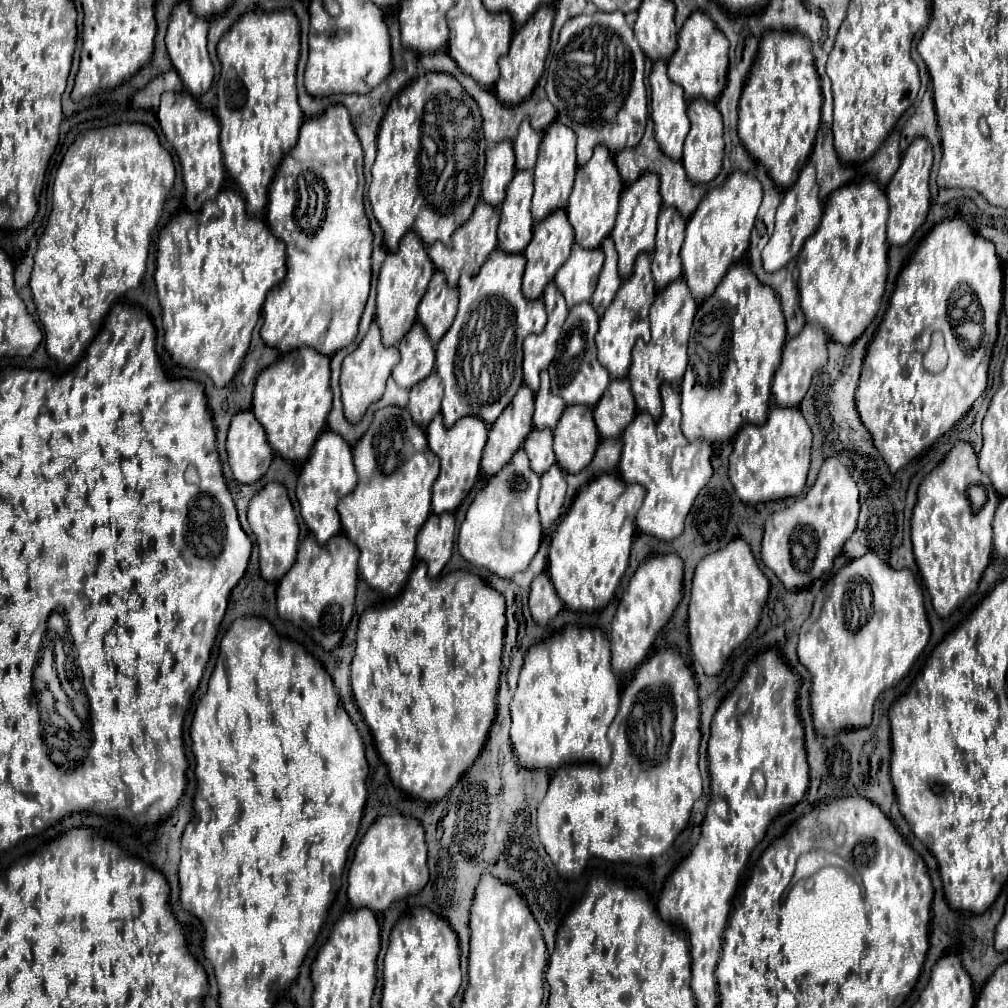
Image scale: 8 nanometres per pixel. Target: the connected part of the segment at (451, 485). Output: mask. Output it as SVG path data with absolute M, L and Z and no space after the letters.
M436 416L436 420L432 420L432 424L426 428L426 436L432 452L440 458L440 474L432 486L432 512L454 512L478 480L478 462L488 438L488 428L480 418L468 416L460 418L452 428L446 430L442 416Z

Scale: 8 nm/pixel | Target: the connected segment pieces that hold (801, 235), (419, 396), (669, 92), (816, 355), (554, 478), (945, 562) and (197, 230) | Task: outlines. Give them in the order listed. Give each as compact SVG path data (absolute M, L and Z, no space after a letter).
M808 162L800 172L798 182L784 194L784 198L778 206L774 234L762 250L762 260L764 260L766 272L776 272L782 266L786 266L792 258L796 258L800 248L804 246L804 240L818 228L820 216L822 216L822 202L820 202L818 194L820 194L820 186L816 182L816 170L814 170L814 164Z
M432 372L426 380L422 380L410 390L408 412L418 426L426 428L430 420L440 412L442 394L444 394L444 384L436 372Z
M656 60L650 74L650 88L654 136L660 144L660 150L668 158L680 162L690 120L686 116L686 100L682 88L672 84L666 76L666 62Z
M806 324L796 338L792 338L790 342L786 342L780 368L776 370L774 380L772 380L772 396L774 396L776 406L788 406L788 408L792 408L792 406L798 406L802 402L802 398L806 396L806 392L810 388L814 372L818 368L822 368L826 364L826 360L828 360L826 344L828 344L828 336L816 324Z
M554 464L544 476L540 476L540 480L542 488L538 498L538 512L540 512L542 536L548 536L564 514L562 506L566 496L566 472Z
M956 442L946 460L938 468L934 468L920 484L918 502L912 514L912 548L924 586L930 592L934 610L942 618L950 616L958 606L964 604L966 598L970 598L978 590L982 572L986 570L992 558L992 518L998 502L1000 496L990 484L988 476L980 472L976 452L968 442Z
M220 190L214 200L208 200L198 214L184 212L162 230L156 256L156 290L164 322L164 348L176 366L204 372L218 388L226 386L242 368L250 348L252 330L260 318L266 294L276 288L286 276L284 244L270 232L262 218L248 216L240 192Z

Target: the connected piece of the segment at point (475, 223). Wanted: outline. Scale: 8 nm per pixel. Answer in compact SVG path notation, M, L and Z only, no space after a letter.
M480 200L478 206L476 206L476 212L472 214L472 218L454 232L452 248L446 248L442 242L436 242L436 244L428 246L428 254L430 254L436 270L444 272L448 286L458 286L458 278L460 278L464 268L470 268L472 272L480 270L480 264L484 264L484 260L488 260L488 256L498 246L498 238L496 238L498 224L500 224L500 212L496 208L490 208L488 204L484 204Z

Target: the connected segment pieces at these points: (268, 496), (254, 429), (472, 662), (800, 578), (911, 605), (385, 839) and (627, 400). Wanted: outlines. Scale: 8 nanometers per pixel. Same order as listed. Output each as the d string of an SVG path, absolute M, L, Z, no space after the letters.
M270 482L266 484L252 500L248 506L248 522L252 532L256 534L258 540L258 550L260 550L260 574L268 582L278 582L288 568L292 568L296 560L296 550L298 550L298 520L292 508L292 502L288 498L288 492L282 484Z
M250 410L238 412L232 418L226 450L234 478L240 484L254 484L260 480L274 458L260 422L252 416Z
M424 562L416 564L414 572L408 578L408 584L402 590L402 596L398 600L392 600L384 606L364 610L360 624L358 624L356 654L354 654L352 670L350 670L350 686L354 692L356 706L360 708L366 724L370 726L370 730L374 734L378 754L388 766L388 774L392 778L392 783L407 795L422 798L426 802L442 800L456 786L456 780L460 780L460 776L474 764L476 756L480 754L480 748L484 746L484 740L488 738L488 730L496 716L496 692L498 692L498 678L500 678L500 656L502 656L502 646L504 646L504 626L506 626L504 596L498 590L490 588L476 574L470 574L464 570L446 574L442 578L428 578Z
M826 460L814 486L786 510L774 512L764 524L762 562L778 576L788 590L800 590L818 580L832 568L844 542L852 536L858 522L858 486L842 464Z
M870 552L852 560L818 592L808 622L802 624L798 660L812 674L810 708L818 736L834 736L844 728L864 728L872 722L878 696L898 684L922 654L930 638L922 590L910 570L894 570Z
M396 810L380 816L356 846L354 860L348 870L348 898L354 908L370 908L372 912L386 912L404 896L418 894L428 882L426 842L422 824L406 818Z
M628 378L612 380L612 384L606 388L604 396L594 408L594 420L600 436L618 440L624 428L634 420L634 416L636 416L636 404Z

